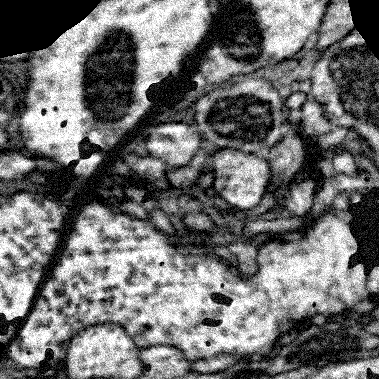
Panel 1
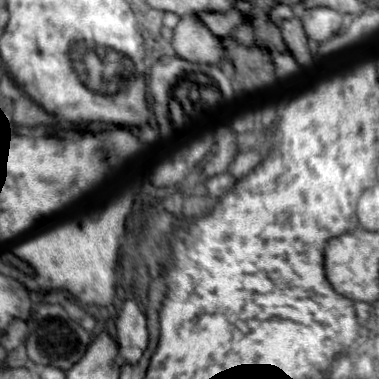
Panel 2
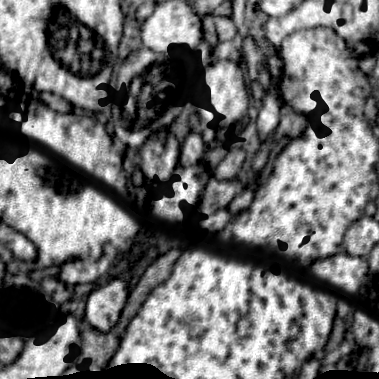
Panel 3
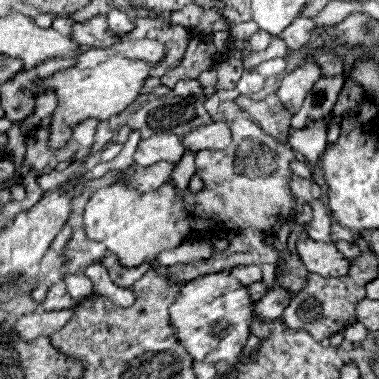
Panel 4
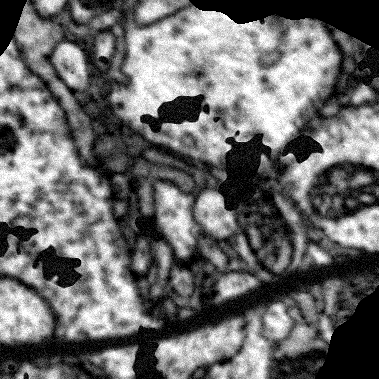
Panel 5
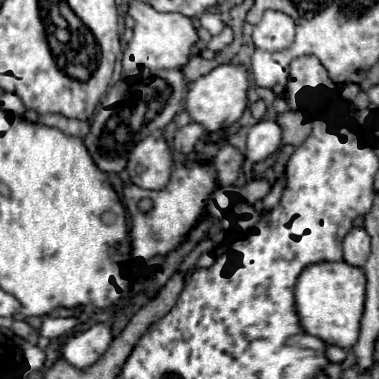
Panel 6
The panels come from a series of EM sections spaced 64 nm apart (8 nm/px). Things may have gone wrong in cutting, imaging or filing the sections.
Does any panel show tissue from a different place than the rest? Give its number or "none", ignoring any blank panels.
4

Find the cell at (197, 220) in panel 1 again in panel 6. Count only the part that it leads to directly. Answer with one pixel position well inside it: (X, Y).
(229, 161)

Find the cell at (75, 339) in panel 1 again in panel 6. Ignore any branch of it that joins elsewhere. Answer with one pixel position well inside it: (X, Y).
(332, 294)

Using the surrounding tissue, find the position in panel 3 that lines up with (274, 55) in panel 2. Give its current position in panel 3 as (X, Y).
(240, 32)

